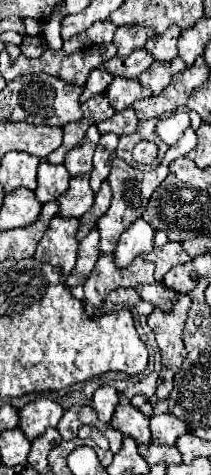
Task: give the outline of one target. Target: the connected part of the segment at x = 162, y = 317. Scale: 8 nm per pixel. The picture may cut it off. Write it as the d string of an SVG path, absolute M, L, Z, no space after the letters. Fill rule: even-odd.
M180 295L172 311L164 313L154 309L148 315L148 325L156 335L158 349L162 353L162 371L158 377L158 389L156 389L156 399L166 399L172 391L172 379L180 371L182 361L186 359L188 351L182 341L182 331L186 323L186 313L190 309L190 295Z

